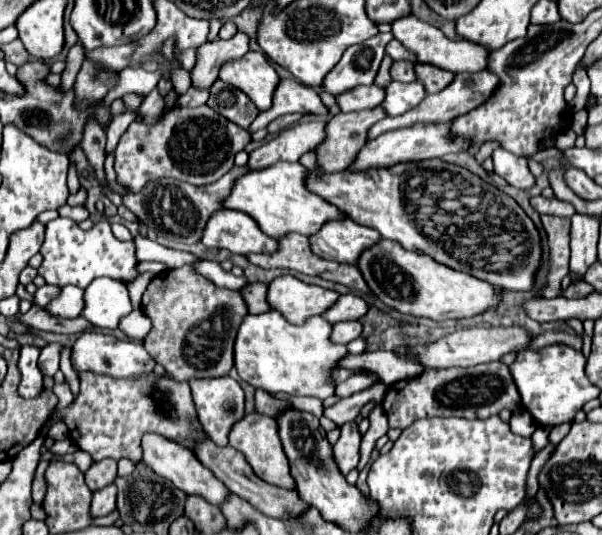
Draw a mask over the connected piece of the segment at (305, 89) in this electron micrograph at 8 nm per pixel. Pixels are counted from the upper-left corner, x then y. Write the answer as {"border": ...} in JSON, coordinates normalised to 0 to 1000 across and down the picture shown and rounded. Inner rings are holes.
{"border":[[[470,146],[470,150],[463,150],[463,157],[460,157],[460,164],[453,172],[450,202],[434,209],[424,221],[424,228],[417,232],[414,247],[444,239],[444,232],[453,228],[457,221],[463,221],[470,213],[487,213],[487,209],[500,209],[500,213],[547,213],[520,164],[500,157],[500,153],[487,150],[487,146]]]}

